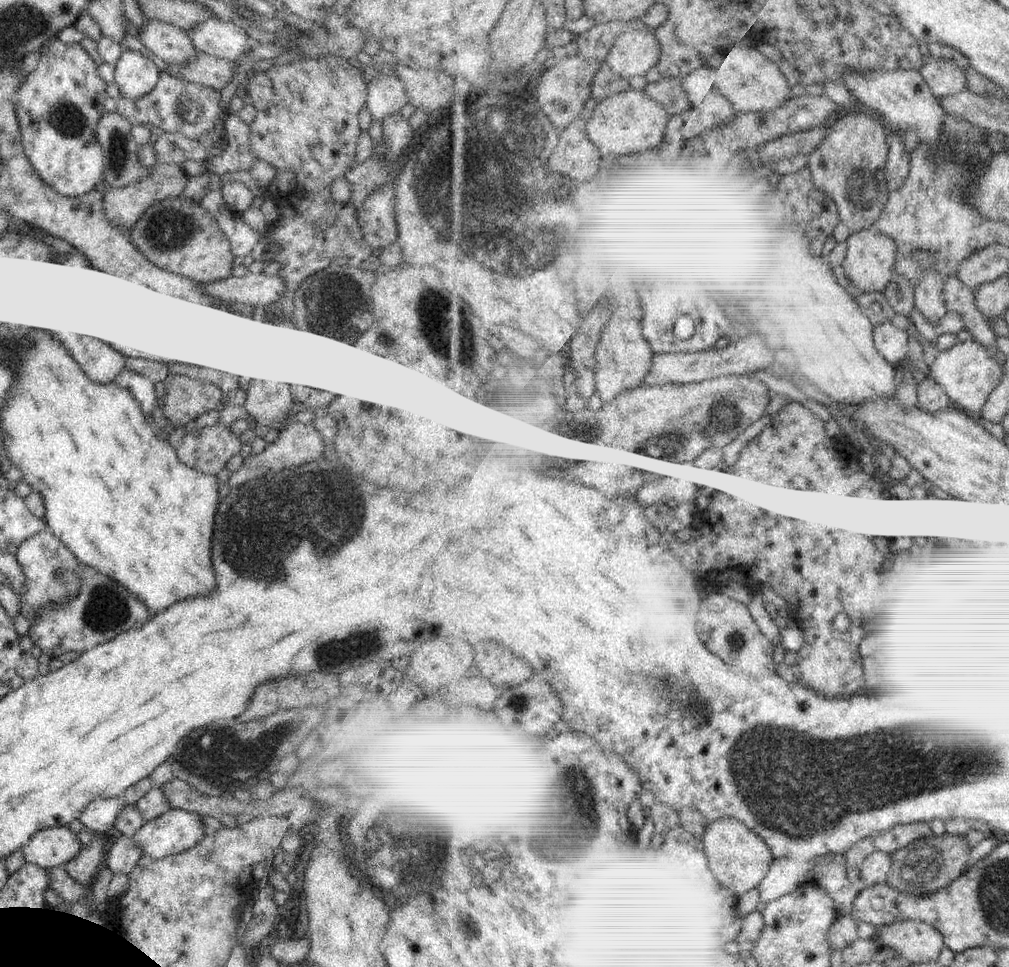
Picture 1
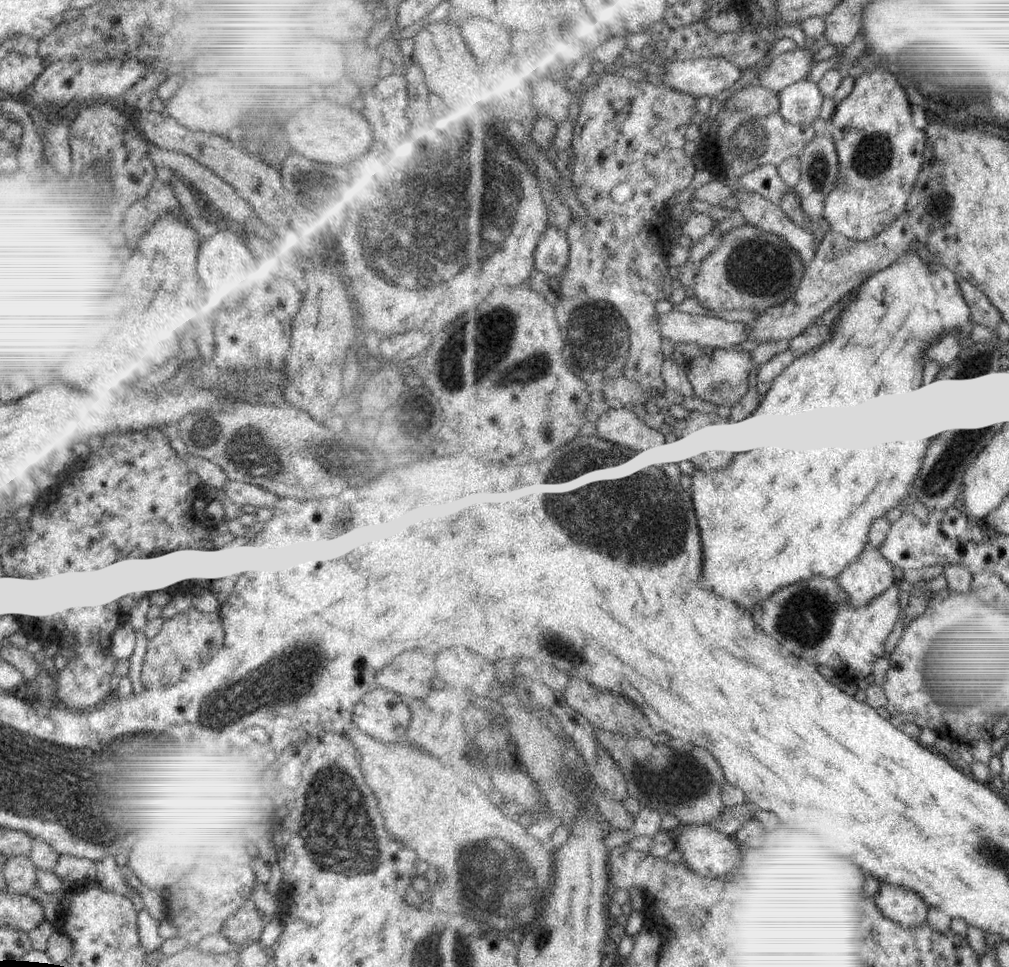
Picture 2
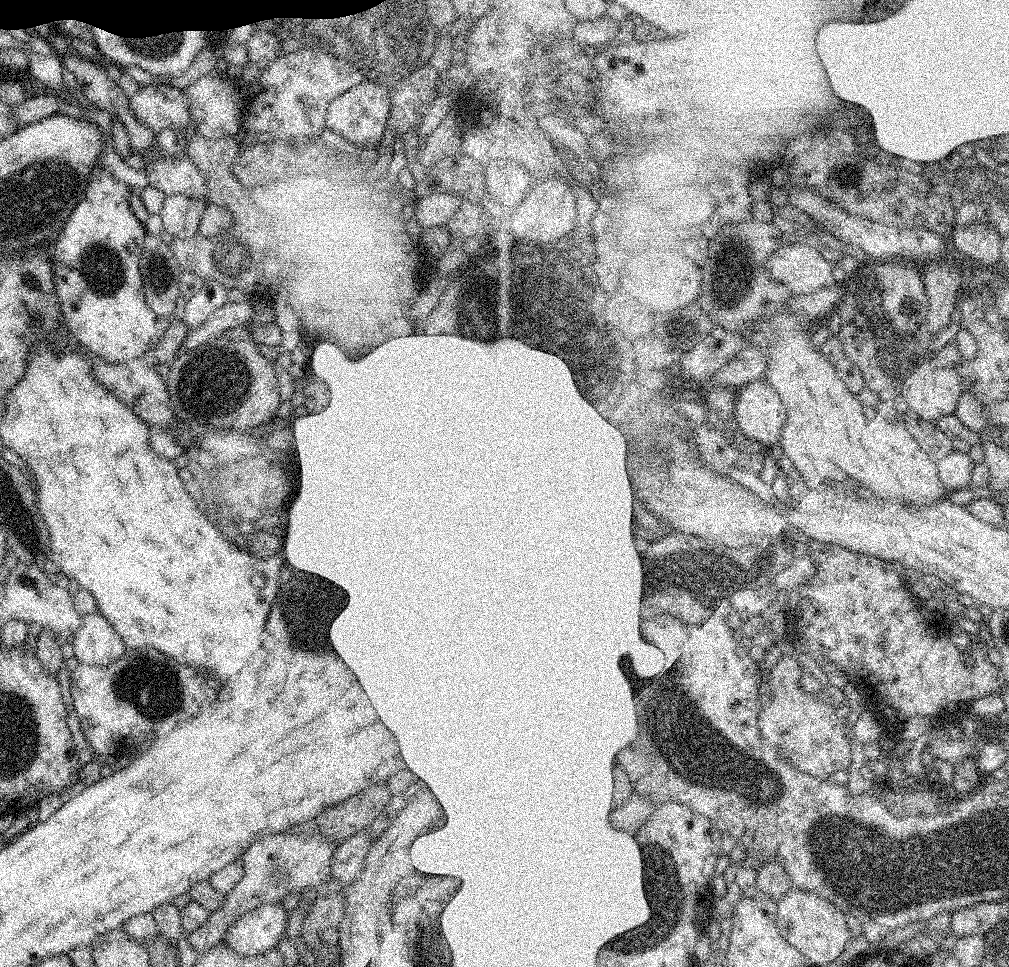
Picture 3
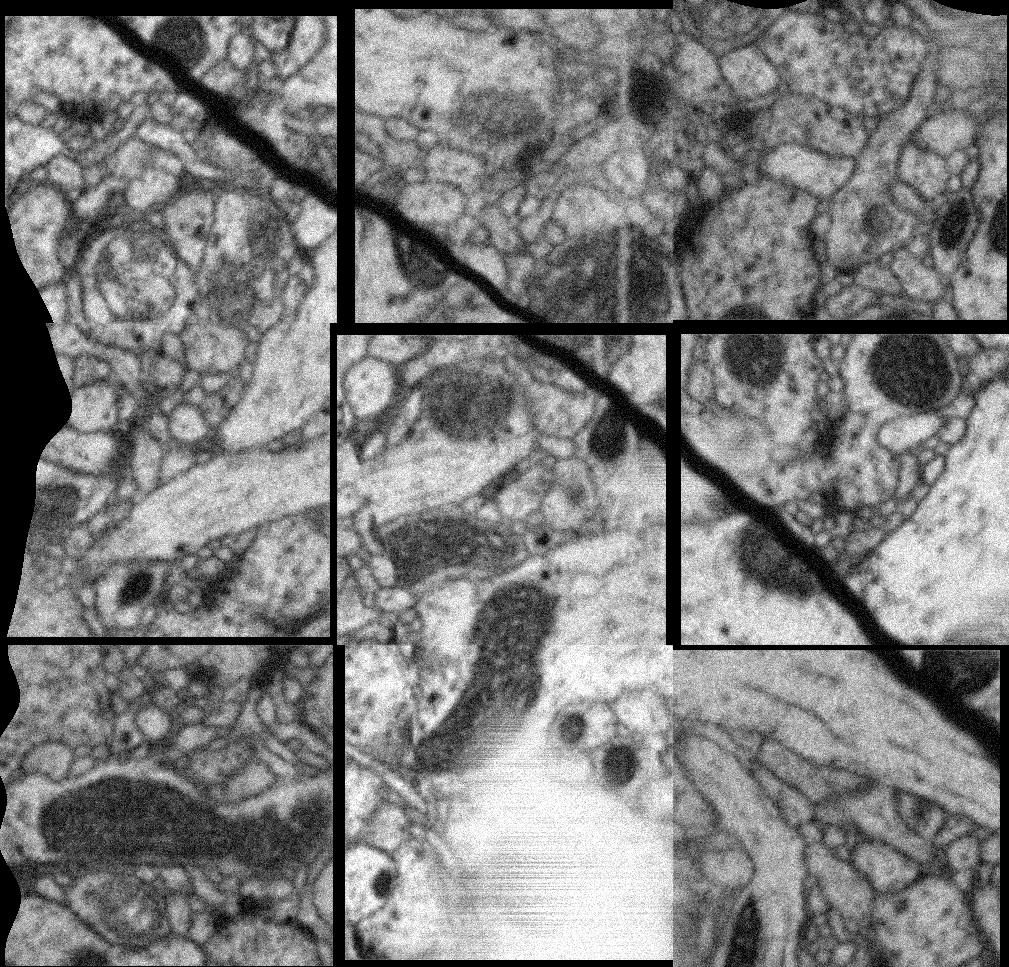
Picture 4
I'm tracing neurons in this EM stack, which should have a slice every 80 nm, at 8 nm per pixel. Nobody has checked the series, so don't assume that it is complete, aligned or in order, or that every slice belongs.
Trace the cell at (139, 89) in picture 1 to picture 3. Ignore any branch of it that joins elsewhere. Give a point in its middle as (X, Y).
(181, 216)

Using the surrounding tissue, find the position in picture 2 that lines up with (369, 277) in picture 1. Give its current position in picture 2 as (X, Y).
(558, 303)

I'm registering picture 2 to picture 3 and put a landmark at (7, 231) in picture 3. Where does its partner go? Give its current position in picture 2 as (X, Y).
(972, 114)

